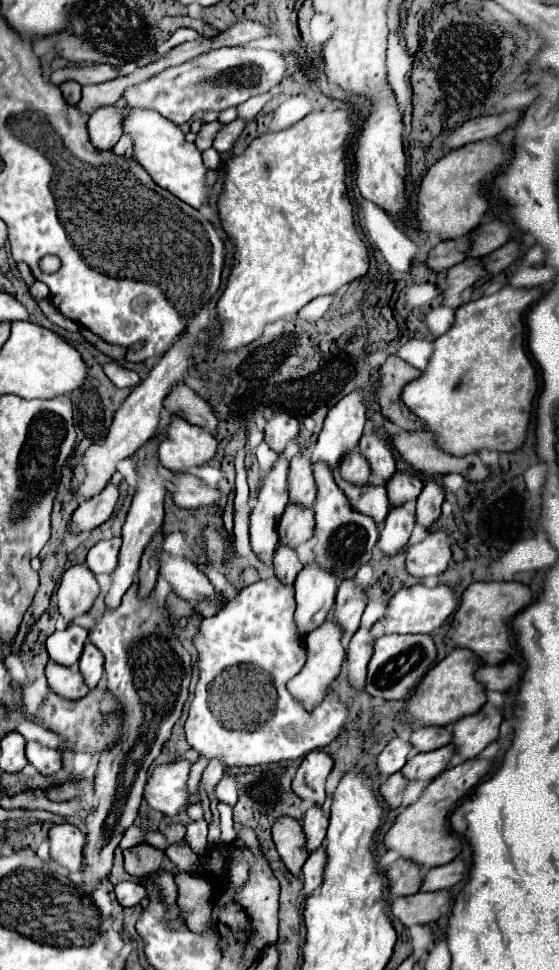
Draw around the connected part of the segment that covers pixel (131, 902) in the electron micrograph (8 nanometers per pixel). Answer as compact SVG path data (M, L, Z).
M119 882L115 886L115 898L121 906L135 906L145 898L145 888L139 882Z

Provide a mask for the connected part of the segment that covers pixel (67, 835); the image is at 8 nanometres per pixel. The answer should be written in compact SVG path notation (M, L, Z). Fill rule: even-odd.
M53 824L49 830L49 854L59 866L75 872L83 862L85 834L73 824Z

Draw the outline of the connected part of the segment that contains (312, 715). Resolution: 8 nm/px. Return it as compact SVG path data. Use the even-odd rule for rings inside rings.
M275 576L259 580L227 602L227 606L211 616L203 618L199 632L193 638L199 660L199 682L195 686L195 698L185 722L185 734L191 748L205 758L221 758L225 766L255 766L281 760L295 760L307 756L333 742L347 720L347 708L329 690L325 700L313 710L305 712L299 702L287 692L285 684L299 672L307 660L303 638L295 628L295 596L291 586L283 586Z

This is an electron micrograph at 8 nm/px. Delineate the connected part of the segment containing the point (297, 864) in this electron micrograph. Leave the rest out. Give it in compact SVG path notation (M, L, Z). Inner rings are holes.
M283 816L283 818L275 820L271 834L273 834L273 842L275 842L277 852L279 852L281 860L285 862L287 870L293 872L295 876L299 876L301 866L309 856L309 852L305 850L301 824L295 818Z

